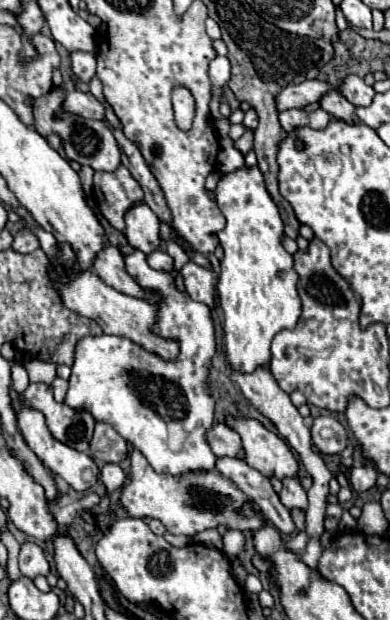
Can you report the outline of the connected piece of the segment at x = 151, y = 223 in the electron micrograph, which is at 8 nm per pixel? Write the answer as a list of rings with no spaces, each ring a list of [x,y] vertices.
[[[145,203],[135,205],[125,215],[125,223],[127,223],[125,237],[127,237],[131,247],[143,251],[145,255],[149,255],[155,249],[159,249],[159,243],[161,243],[159,219]]]

